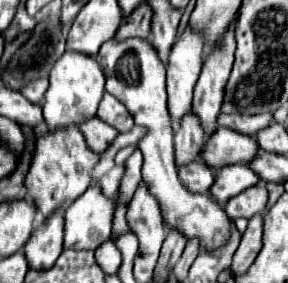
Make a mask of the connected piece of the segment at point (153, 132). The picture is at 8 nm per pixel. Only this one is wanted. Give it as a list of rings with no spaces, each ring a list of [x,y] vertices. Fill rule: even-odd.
[[[113,38],[111,42],[105,42],[101,46],[97,64],[107,78],[105,90],[131,110],[135,124],[149,128],[147,136],[139,142],[139,150],[145,158],[143,178],[151,178],[151,190],[155,190],[155,196],[163,206],[167,226],[179,226],[179,230],[183,230],[187,238],[197,236],[201,240],[201,248],[223,246],[229,238],[229,216],[213,198],[193,194],[179,182],[173,156],[173,130],[171,122],[167,122],[165,66],[159,62],[151,42],[115,42]]]

